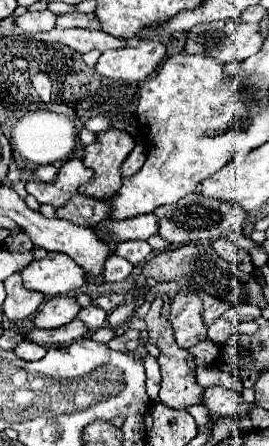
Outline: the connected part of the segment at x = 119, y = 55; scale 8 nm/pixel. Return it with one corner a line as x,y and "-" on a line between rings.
156,39
136,41
124,49
104,51
94,69
104,77
142,81
158,67
164,53
166,53
164,45

